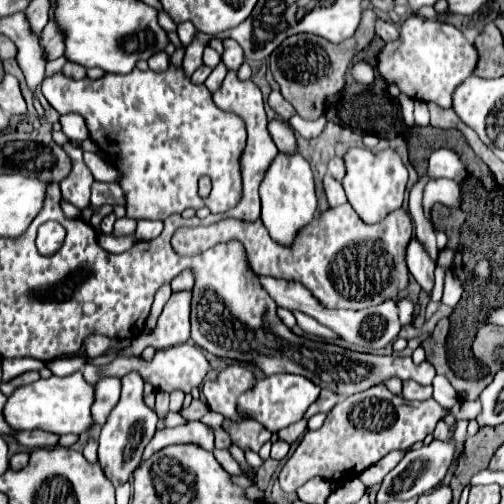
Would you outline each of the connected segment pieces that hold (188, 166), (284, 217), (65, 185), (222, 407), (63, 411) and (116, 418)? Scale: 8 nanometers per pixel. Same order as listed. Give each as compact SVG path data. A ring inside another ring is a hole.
M169 64L165 72L141 72L139 68L133 68L129 74L105 74L97 80L71 80L57 72L55 76L43 80L43 96L59 114L77 112L85 118L89 138L119 170L117 184L125 192L125 208L129 218L165 220L165 216L181 214L185 208L197 210L207 206L213 214L217 214L227 212L235 206L239 186L239 156L247 140L245 122L233 116L233 112L219 110L213 104L207 86L193 84L191 78L185 76L183 68L177 68L173 64ZM203 174L211 176L213 180L213 190L207 198L199 198L197 194L197 180Z
M279 152L273 162L269 164L265 178L259 188L263 214L267 214L267 230L271 238L283 246L295 240L295 234L311 222L317 212L317 198L315 198L315 182L313 172L307 160L301 154L285 154Z
M69 140L63 144L63 148L73 158L73 168L71 168L71 174L61 182L61 194L67 202L71 202L79 210L83 210L89 206L89 192L91 192L93 176L91 176L89 168L83 164L81 142Z
M233 362L227 368L219 370L215 380L203 384L203 394L213 412L223 414L231 422L243 422L251 416L239 412L239 398L255 384L257 384L257 374L253 366Z
M81 372L69 376L39 378L33 384L13 390L3 408L3 418L11 430L47 430L55 434L83 434L93 426L91 404L95 402L95 388L85 382Z
M129 372L121 378L121 384L121 400L107 416L107 422L99 434L99 464L115 486L123 486L131 480L131 474L141 464L143 450L153 438L157 424L157 414L143 402L143 378L137 372Z

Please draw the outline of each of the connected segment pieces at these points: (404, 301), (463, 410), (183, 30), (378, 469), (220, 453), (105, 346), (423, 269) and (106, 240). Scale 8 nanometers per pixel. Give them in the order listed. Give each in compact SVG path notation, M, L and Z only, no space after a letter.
M397 298L395 300L397 310L399 310L399 320L401 324L411 324L411 316L413 316L413 302L409 298Z
M479 400L457 402L457 420L473 420L477 414L479 414Z
M189 21L177 25L177 34L179 36L181 43L184 46L187 46L191 43L191 40L193 40L196 33L197 29Z
M395 450L387 456L383 456L377 464L373 464L371 468L367 468L363 474L359 474L359 480L365 484L365 486L373 486L373 484L379 484L397 464L399 460L405 456L403 450Z
M215 448L213 454L215 454L215 460L217 460L229 474L233 474L233 476L243 476L239 464L231 458L231 454L229 454L227 450L217 450L217 448Z
M91 334L91 336L87 336L87 338L83 340L85 352L87 352L87 356L91 356L91 358L101 356L101 354L105 354L107 350L123 348L123 346L127 346L127 344L129 344L127 340L125 340L125 342L111 342L107 336L101 336L101 334Z
M411 238L409 246L407 246L407 266L409 266L411 276L413 276L413 278L417 280L417 284L421 286L421 290L431 296L435 264L431 262L431 258L427 256L427 252L423 250L423 246L421 246L415 238Z
M99 234L99 246L107 252L125 252L129 250L137 238L131 236L115 236L115 234Z

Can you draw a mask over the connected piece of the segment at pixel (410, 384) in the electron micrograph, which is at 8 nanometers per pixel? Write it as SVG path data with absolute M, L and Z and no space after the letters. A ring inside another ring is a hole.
M405 380L401 396L405 400L427 400L427 398L431 398L431 392L433 392L431 386L421 386L421 384L413 382L413 380Z

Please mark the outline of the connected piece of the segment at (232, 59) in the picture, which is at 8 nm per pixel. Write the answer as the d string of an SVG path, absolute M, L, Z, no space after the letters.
M231 38L223 40L223 46L225 46L223 64L225 64L229 70L239 70L241 62L243 62L243 48L241 48L235 40L231 40Z

